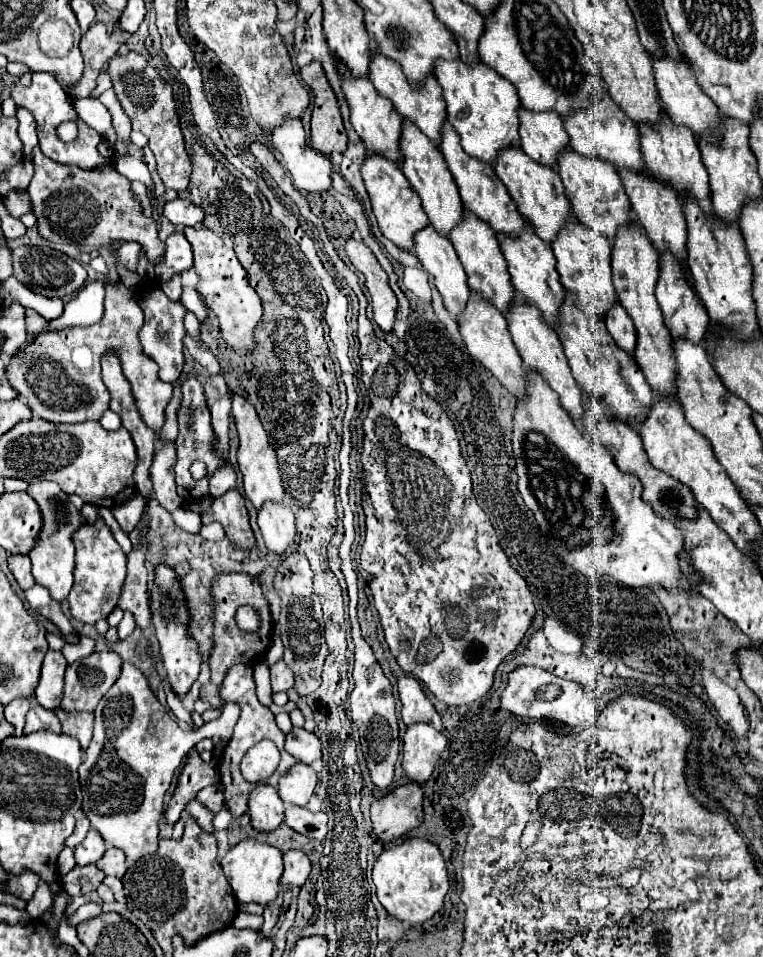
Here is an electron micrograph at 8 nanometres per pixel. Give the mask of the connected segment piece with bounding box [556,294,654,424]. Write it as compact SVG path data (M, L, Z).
M566 294L558 312L560 314L558 314L556 332L560 336L566 358L572 368L572 376L576 378L578 386L584 392L598 390L604 396L604 400L612 406L612 412L616 414L616 418L626 420L630 424L640 424L644 420L646 412L650 410L654 394L652 394L652 388L648 386L644 374L640 374L634 358L612 342L604 324L584 316L584 312L574 306L570 294Z

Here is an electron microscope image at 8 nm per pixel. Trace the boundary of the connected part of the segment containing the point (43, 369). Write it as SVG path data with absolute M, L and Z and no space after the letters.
M108 284L105 290L104 316L100 322L86 328L40 334L36 342L30 342L24 346L24 350L20 350L20 354L12 358L6 368L6 376L20 396L28 400L34 416L56 424L100 420L110 404L110 394L100 376L100 358L106 352L116 352L120 356L123 373L132 387L142 420L148 428L160 430L166 422L166 406L172 400L172 384L160 382L160 378L156 378L158 364L152 358L140 354L136 330L140 330L142 314L134 292L120 284Z

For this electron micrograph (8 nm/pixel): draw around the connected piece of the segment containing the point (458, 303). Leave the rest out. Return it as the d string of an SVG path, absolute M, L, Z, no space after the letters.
M428 224L428 226L424 226L422 230L418 230L414 234L414 252L416 252L416 258L420 260L420 264L424 266L424 270L434 276L434 284L436 284L438 292L444 298L444 306L448 308L448 312L454 318L458 318L460 310L464 308L464 304L466 304L466 300L470 296L470 288L468 288L468 282L466 282L464 268L462 268L462 264L458 260L458 254L452 248L452 242L448 238L444 238L442 234L436 234L436 230Z

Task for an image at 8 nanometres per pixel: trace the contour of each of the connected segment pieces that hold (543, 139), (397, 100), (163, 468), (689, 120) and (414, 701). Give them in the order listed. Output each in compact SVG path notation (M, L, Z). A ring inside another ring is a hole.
M518 108L520 118L520 148L536 162L554 168L556 156L568 148L568 134L562 118L554 110L532 112Z
M372 52L372 60L370 60L370 80L372 84L376 86L376 90L390 98L396 112L402 116L402 118L408 118L412 120L430 140L438 142L440 140L440 130L442 130L442 124L444 124L444 118L446 118L446 102L444 102L444 96L442 96L442 86L438 84L438 80L434 76L426 78L424 80L424 86L420 86L418 90L414 90L408 82L408 78L404 76L402 72L402 66L392 62L390 58L386 58L384 54L380 52Z
M164 444L156 450L154 462L152 462L152 468L150 468L150 476L152 476L152 482L154 482L152 496L168 512L182 506L182 498L176 494L176 484L174 484L174 462L176 462L174 444Z
M652 58L652 66L654 66L656 90L658 90L658 98L662 102L662 108L670 114L670 118L676 124L684 124L684 126L692 128L696 138L700 138L702 132L720 126L718 106L700 90L696 76L692 74L692 68L688 66L686 60L676 62L672 58Z
M412 676L400 678L398 694L402 702L402 720L406 726L416 722L426 722L426 724L432 724L436 730L442 730L442 720L416 678Z

